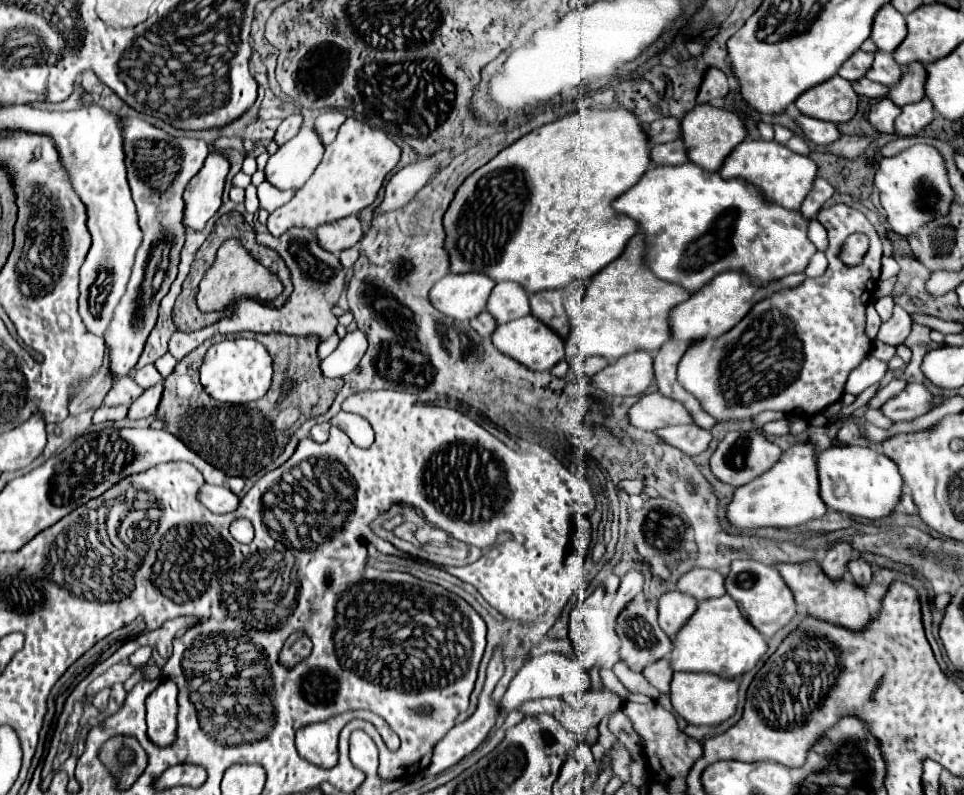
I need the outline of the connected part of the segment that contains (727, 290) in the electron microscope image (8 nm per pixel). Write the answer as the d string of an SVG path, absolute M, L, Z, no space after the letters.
M725 271L721 275L717 275L711 283L707 283L707 287L703 287L701 291L693 293L693 297L689 297L685 303L679 303L677 307L673 307L669 311L669 327L671 327L671 339L673 341L687 341L687 343L695 343L701 341L705 337L715 339L723 333L727 333L727 329L733 329L749 311L751 307L773 295L775 291L781 289L791 289L799 283L803 283L805 273L795 273L795 275L787 275L783 279L777 279L765 287L755 287L747 281L745 275L737 273L737 271Z

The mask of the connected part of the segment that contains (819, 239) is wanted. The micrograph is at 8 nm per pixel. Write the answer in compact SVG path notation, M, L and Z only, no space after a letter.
M811 221L811 225L809 225L809 239L815 243L815 247L819 249L819 251L827 251L827 229L819 223L819 221Z

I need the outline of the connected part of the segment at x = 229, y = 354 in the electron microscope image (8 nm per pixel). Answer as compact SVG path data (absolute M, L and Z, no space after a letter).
M225 339L215 343L205 353L205 361L201 365L201 385L213 399L223 403L247 403L261 399L271 385L271 375L271 357L255 339Z

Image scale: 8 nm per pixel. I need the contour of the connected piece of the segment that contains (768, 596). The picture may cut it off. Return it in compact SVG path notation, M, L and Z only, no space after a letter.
M733 561L725 577L727 595L731 595L743 613L743 617L765 637L773 637L795 615L795 601L791 589L783 583L775 567L767 567L757 561Z

